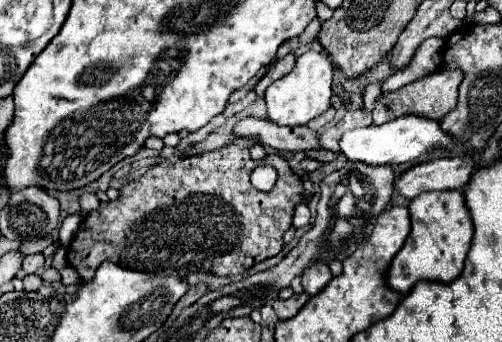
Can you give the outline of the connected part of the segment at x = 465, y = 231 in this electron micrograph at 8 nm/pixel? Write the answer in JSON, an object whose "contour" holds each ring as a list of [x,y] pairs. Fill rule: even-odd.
{"contour":[[[456,190],[446,192],[424,192],[410,202],[412,232],[406,238],[402,250],[396,254],[394,262],[386,270],[386,282],[392,290],[408,294],[412,286],[420,280],[430,282],[454,282],[464,268],[466,254],[470,250],[470,240],[474,236],[472,216],[466,210],[464,196]]]}

